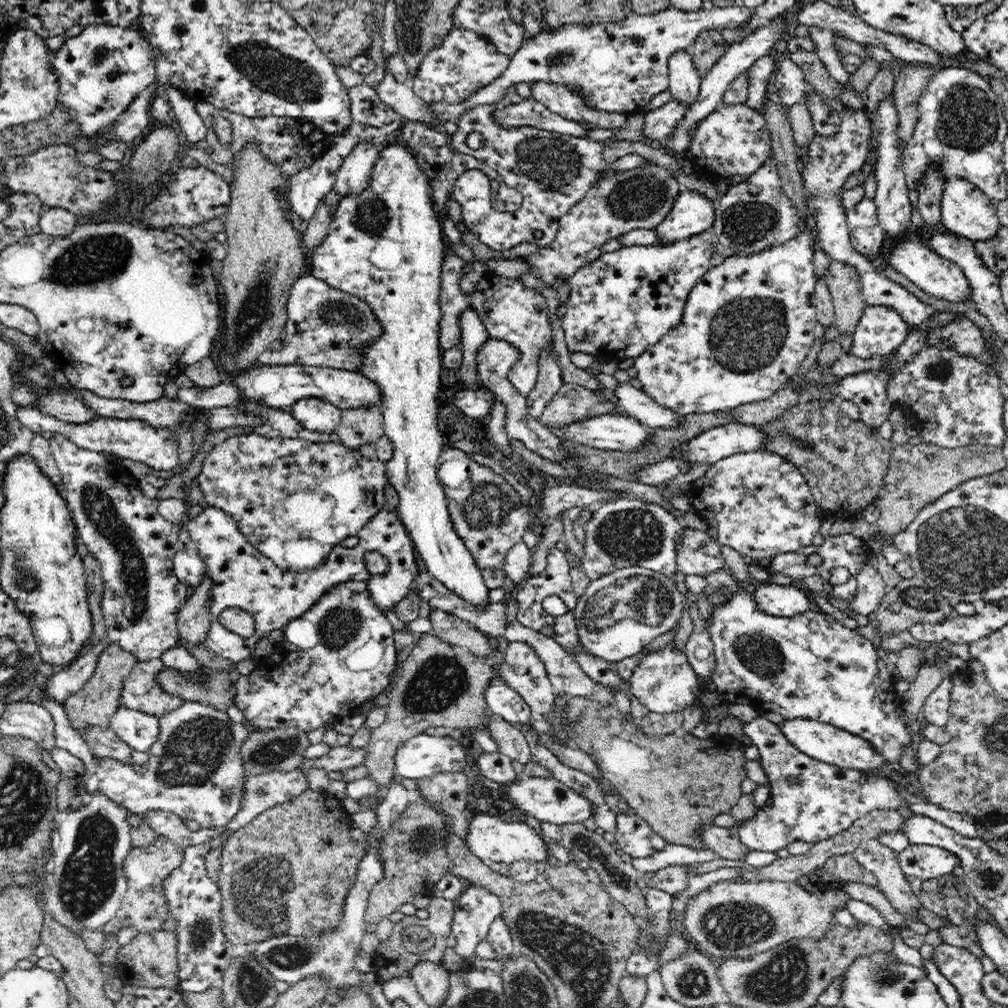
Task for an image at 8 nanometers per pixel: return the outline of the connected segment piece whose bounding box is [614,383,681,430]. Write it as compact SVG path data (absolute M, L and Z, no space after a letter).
M618 383L614 389L617 398L617 405L623 410L624 413L637 418L640 422L644 423L650 429L667 429L674 428L679 425L681 415L675 410L670 410L655 400L652 400L643 389L636 389L630 383Z

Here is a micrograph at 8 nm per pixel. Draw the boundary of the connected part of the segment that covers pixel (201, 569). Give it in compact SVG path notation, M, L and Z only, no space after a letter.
M181 527L178 535L179 545L173 558L173 569L182 584L194 588L203 582L206 575L204 559L185 527Z

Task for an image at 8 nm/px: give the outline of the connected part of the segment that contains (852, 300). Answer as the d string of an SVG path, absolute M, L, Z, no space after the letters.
M831 260L827 274L824 279L835 311L833 323L842 334L852 334L867 307L860 293L860 281L856 282L856 269Z

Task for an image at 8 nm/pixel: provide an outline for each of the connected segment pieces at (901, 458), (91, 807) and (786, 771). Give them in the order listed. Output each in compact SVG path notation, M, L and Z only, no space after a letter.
M928 443L894 444L889 467L883 480L883 489L879 490L875 501L880 516L873 529L892 537L906 530L920 509L934 502L953 487L960 486L960 483L968 479L989 475L1006 468L1002 446L966 445L948 449Z
M96 794L81 810L55 814L56 844L44 888L45 910L77 937L84 929L102 929L122 904L127 888L123 862L132 849L132 826L126 821L131 811L127 809L106 795Z
M759 714L752 722L743 725L743 731L744 735L752 740L752 745L759 750L759 763L767 774L771 795L768 806L758 807L753 818L737 825L741 841L752 850L776 852L786 848L794 840L817 843L850 828L857 818L864 816L867 812L878 808L896 810L905 805L905 794L900 784L888 778L868 776L866 771L840 768L810 758L788 742L780 726L766 720L762 714Z

